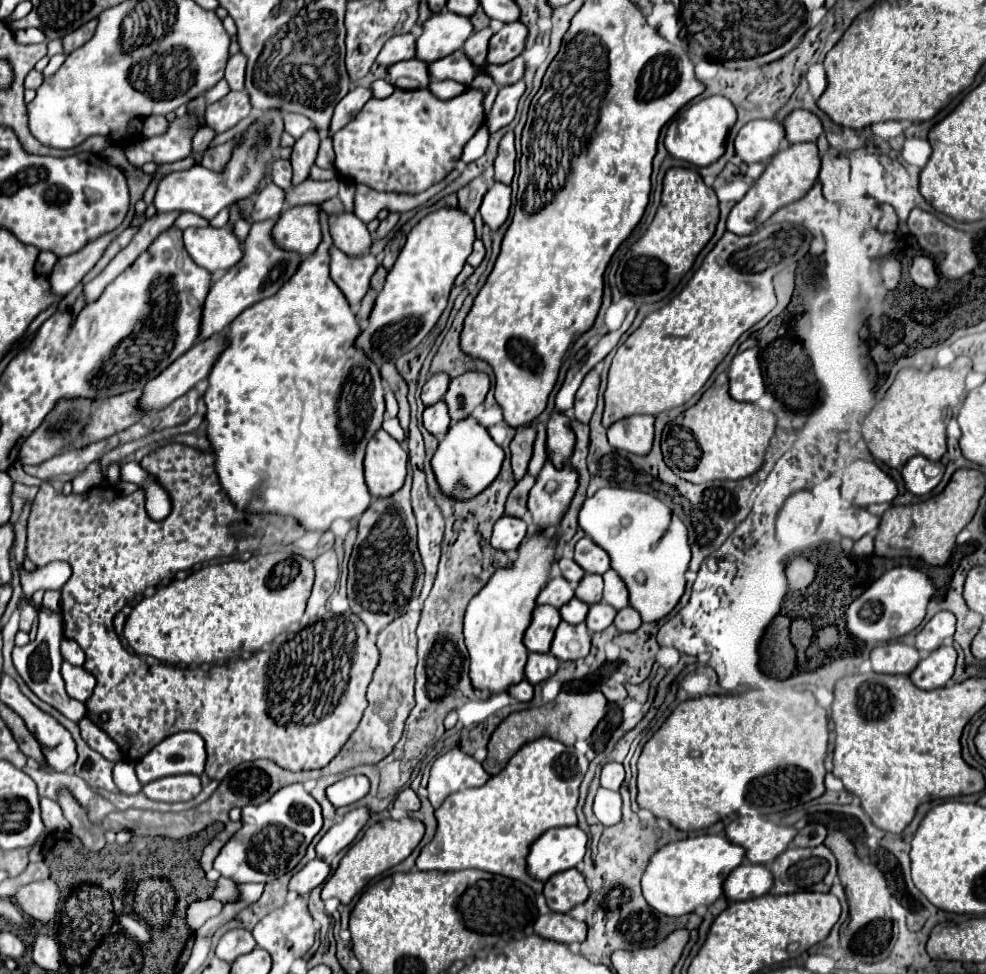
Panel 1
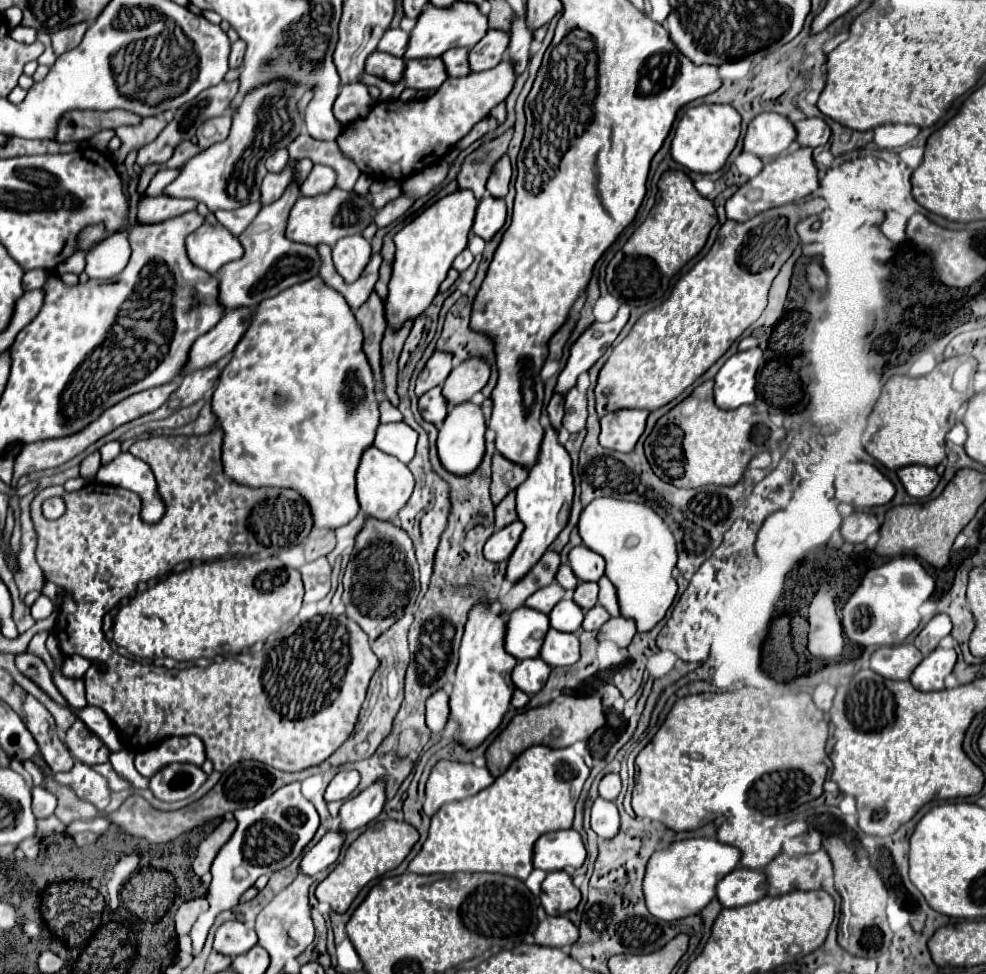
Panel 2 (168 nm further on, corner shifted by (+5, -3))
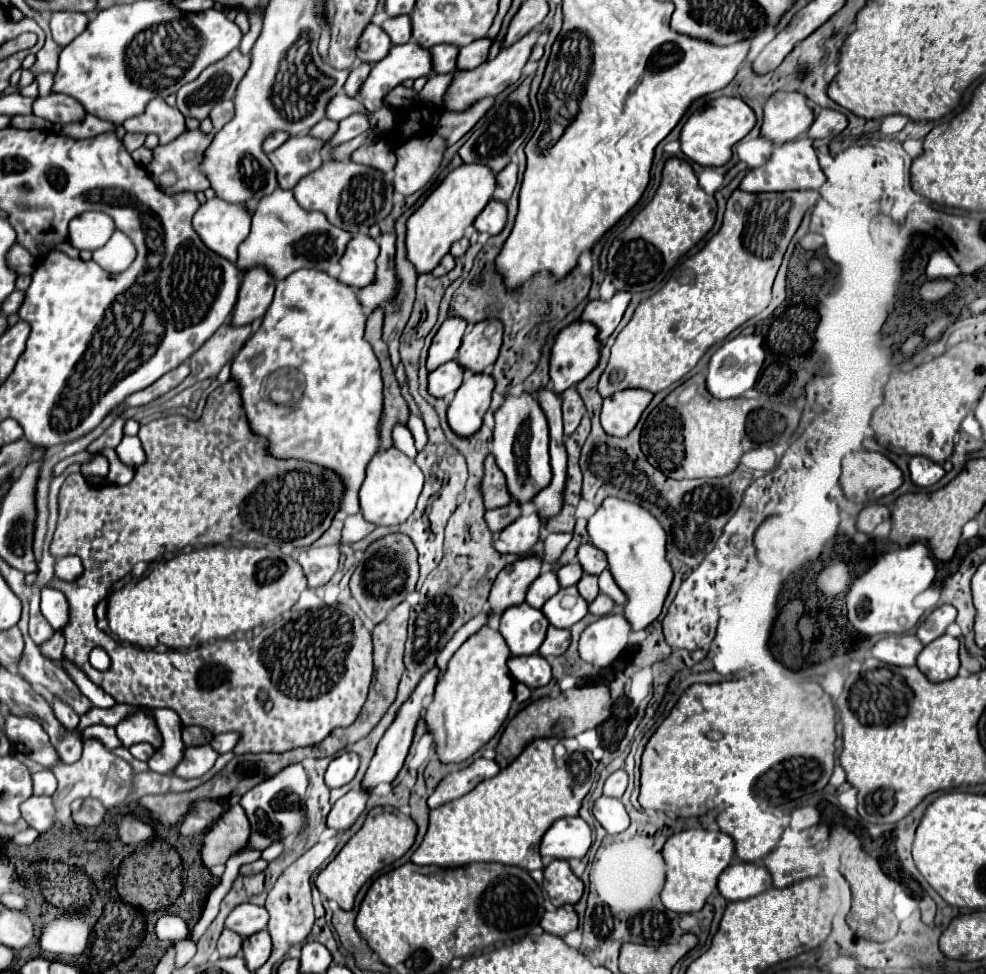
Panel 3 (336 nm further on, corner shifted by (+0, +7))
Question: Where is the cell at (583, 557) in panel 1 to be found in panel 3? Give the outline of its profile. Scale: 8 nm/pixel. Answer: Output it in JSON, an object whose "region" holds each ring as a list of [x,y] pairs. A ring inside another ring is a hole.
{"region":[[[591,543],[581,545],[577,551],[577,557],[579,557],[583,571],[589,575],[599,575],[607,567],[607,557]]]}

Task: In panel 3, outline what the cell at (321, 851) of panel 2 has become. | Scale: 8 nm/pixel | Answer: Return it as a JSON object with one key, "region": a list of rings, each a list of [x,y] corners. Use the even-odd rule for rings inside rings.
{"region":[[[363,787],[351,789],[347,795],[343,795],[331,809],[329,817],[327,817],[327,825],[333,831],[345,831],[349,829],[355,819],[361,815],[361,811],[365,809],[365,803],[369,799],[369,791]]]}

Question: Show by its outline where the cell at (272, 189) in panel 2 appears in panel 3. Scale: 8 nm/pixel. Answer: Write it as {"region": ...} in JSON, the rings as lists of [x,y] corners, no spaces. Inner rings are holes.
{"region":[[[307,133],[289,137],[279,149],[275,149],[269,159],[275,165],[279,187],[293,189],[301,177],[319,167],[323,145],[321,139]]]}

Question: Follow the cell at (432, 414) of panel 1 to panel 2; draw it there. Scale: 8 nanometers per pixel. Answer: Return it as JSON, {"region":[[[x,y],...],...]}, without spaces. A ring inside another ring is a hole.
{"region":[[[434,387],[434,391],[428,391],[426,395],[422,395],[420,397],[420,403],[418,403],[418,409],[420,409],[422,419],[428,421],[428,423],[434,423],[438,429],[442,427],[442,421],[448,415],[446,399],[442,399],[440,389],[442,387]]]}

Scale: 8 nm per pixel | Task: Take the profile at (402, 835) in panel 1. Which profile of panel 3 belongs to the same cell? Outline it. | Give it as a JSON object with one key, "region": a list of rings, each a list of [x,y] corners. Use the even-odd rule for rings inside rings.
{"region":[[[383,811],[381,815],[369,813],[363,827],[347,841],[347,845],[337,853],[337,857],[317,875],[315,885],[319,893],[325,895],[327,899],[337,901],[337,905],[343,911],[351,911],[355,895],[361,889],[361,885],[383,867],[389,867],[393,861],[401,859],[413,845],[415,835],[417,835],[417,825],[409,815],[389,813],[389,811]]]}

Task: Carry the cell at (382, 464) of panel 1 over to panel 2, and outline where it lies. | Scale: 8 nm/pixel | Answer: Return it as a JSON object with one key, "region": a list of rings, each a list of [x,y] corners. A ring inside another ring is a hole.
{"region":[[[370,445],[360,459],[356,483],[358,483],[358,487],[356,487],[358,489],[358,503],[364,509],[364,513],[374,515],[378,519],[388,519],[388,521],[392,521],[398,515],[398,511],[406,505],[406,501],[410,499],[412,489],[414,489],[414,477],[410,473],[408,465],[404,465],[394,455],[380,451],[374,445]]]}

